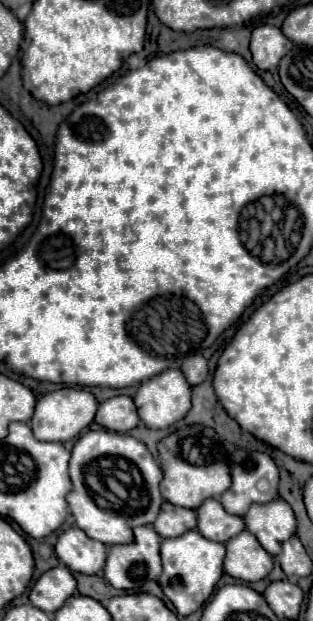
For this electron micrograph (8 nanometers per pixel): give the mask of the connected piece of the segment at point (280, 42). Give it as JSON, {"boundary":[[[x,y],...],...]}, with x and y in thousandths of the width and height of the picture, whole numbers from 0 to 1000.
{"boundary":[[[824,40],[805,50],[799,82],[805,98],[824,111],[875,111],[888,108],[895,95],[939,76],[939,69],[901,53],[901,47],[875,40]]]}

